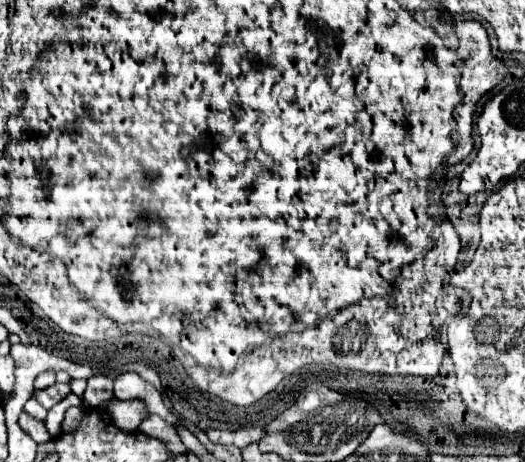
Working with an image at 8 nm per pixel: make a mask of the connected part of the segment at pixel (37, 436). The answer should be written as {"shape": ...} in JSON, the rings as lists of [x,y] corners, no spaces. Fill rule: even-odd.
{"shape":[[[24,411],[19,417],[19,425],[22,429],[25,429],[38,444],[45,443],[51,439],[51,435],[46,429],[44,422],[37,421],[35,417],[27,415]]]}

